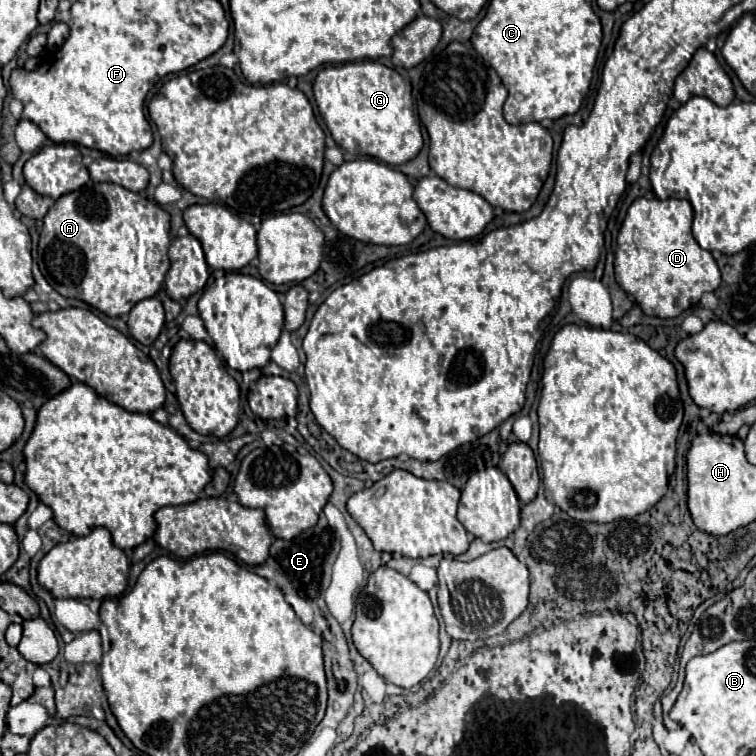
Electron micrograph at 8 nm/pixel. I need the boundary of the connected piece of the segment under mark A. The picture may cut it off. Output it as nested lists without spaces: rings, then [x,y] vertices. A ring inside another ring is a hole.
[[[87,183],[67,195],[61,195],[43,217],[39,235],[39,261],[47,283],[63,297],[79,299],[97,311],[119,317],[127,315],[131,307],[147,297],[157,295],[169,271],[169,213],[151,203],[143,193],[133,193],[113,183]]]

